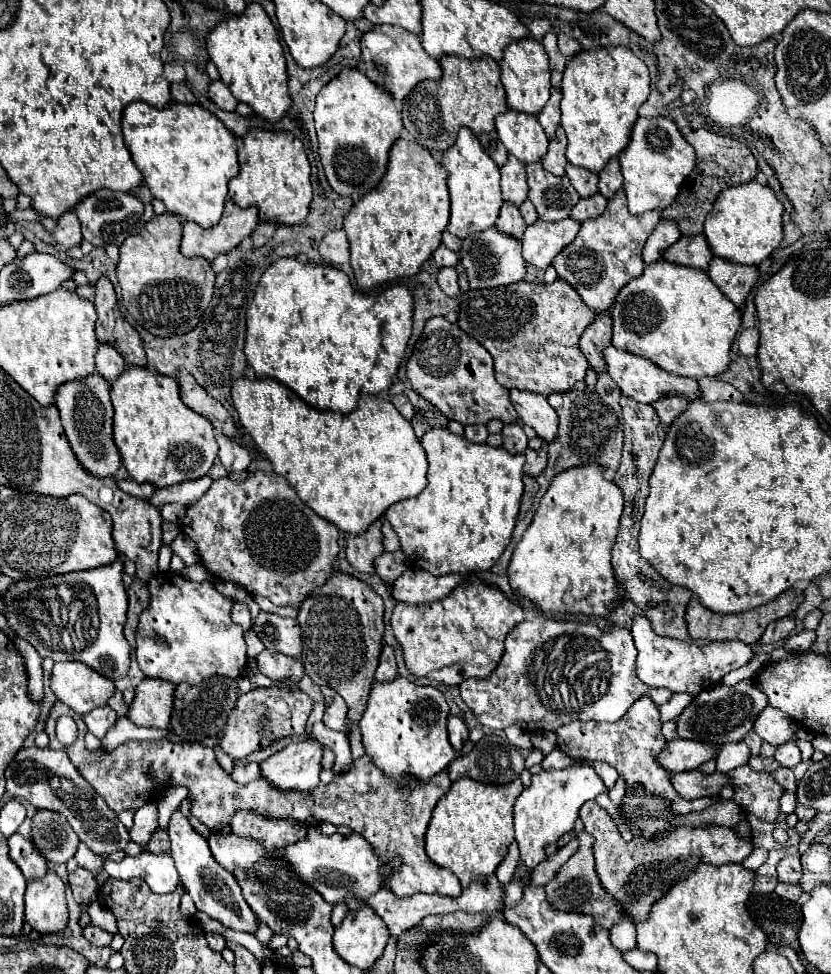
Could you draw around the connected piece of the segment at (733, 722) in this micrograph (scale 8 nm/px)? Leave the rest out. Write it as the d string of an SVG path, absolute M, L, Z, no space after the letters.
M744 679L734 687L716 685L712 689L700 691L694 695L690 705L674 719L676 733L680 739L704 741L710 745L724 745L730 741L742 741L744 735L754 727L758 713L768 705L760 687L756 687L754 679Z

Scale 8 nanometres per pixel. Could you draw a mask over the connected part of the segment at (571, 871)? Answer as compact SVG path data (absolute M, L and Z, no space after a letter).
M586 831L580 833L580 847L578 847L578 851L556 871L556 877L550 883L544 885L544 891L546 891L546 899L548 899L548 903L552 907L556 907L560 911L572 911L572 913L590 915L604 929L610 929L614 923L622 921L620 905L616 903L616 899L610 899L610 895L600 885L600 879L598 879L596 869L594 869L592 839L590 839L590 835Z

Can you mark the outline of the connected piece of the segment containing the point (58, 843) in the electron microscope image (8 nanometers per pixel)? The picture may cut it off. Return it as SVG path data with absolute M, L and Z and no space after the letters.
M56 811L34 813L30 839L50 863L66 863L70 857L74 857L80 843L72 827L68 827L68 821L62 815L56 815Z

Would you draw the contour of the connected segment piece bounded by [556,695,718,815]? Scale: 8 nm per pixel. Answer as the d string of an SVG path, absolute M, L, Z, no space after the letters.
M644 695L616 723L572 721L568 725L558 727L556 729L558 749L564 751L570 757L582 757L582 759L590 759L590 761L606 761L606 763L610 763L612 767L616 767L618 775L624 779L628 789L634 789L636 785L640 785L646 793L652 793L652 795L658 795L658 797L666 799L670 803L666 807L670 813L684 815L684 813L702 811L702 809L710 807L718 799L712 799L712 797L700 797L700 799L694 799L694 801L680 799L680 795L676 795L674 787L670 785L670 773L664 771L654 761L654 755L658 755L666 745L666 739L662 737L660 727L662 727L662 723L660 723L658 705Z

